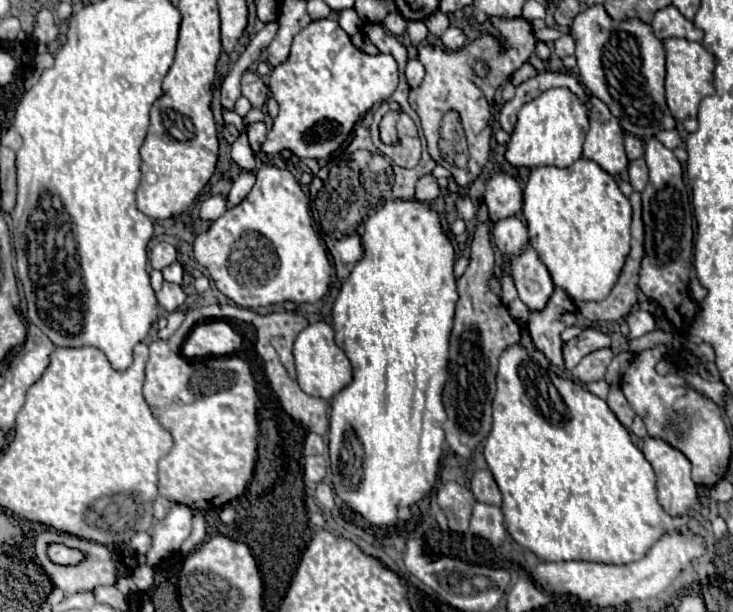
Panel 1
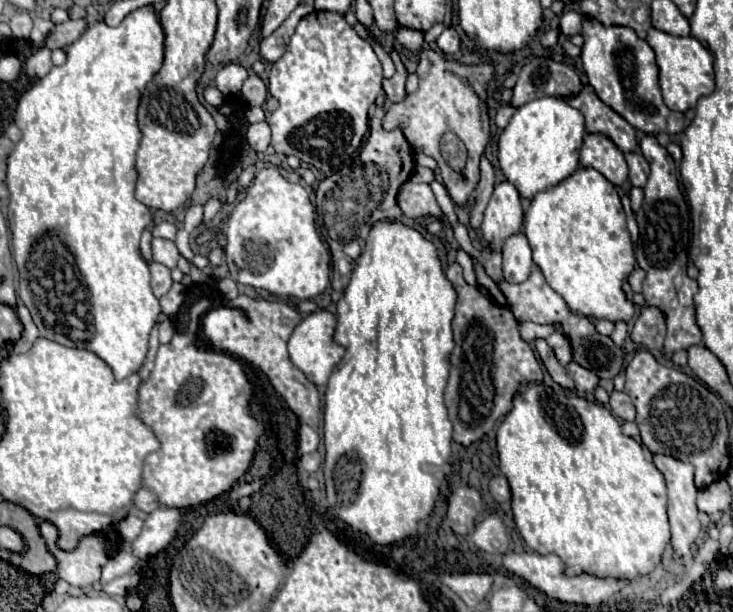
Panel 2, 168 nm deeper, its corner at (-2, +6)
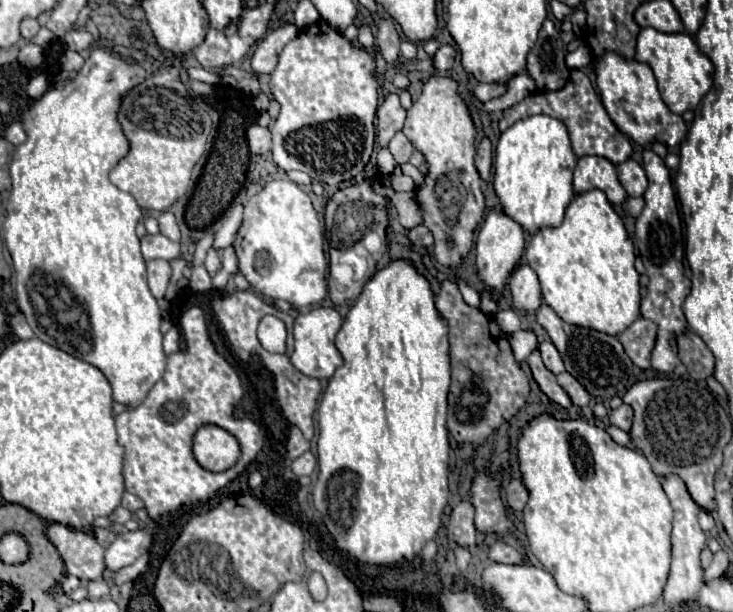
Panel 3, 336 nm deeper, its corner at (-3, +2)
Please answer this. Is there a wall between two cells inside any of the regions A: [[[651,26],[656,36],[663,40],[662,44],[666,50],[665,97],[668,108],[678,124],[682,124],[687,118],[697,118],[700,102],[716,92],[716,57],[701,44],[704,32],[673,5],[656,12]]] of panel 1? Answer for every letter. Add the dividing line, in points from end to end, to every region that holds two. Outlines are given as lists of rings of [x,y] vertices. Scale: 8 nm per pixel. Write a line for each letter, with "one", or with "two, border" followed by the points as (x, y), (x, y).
A: two, border (663, 41), (670, 37), (682, 37), (700, 42)

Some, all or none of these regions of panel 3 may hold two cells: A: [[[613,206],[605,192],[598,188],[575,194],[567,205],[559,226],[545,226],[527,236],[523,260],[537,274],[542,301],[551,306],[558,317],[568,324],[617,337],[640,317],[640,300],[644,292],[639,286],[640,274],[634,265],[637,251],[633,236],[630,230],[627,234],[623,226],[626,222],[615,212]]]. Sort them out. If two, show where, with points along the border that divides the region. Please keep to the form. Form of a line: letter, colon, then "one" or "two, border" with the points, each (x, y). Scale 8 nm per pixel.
A: one

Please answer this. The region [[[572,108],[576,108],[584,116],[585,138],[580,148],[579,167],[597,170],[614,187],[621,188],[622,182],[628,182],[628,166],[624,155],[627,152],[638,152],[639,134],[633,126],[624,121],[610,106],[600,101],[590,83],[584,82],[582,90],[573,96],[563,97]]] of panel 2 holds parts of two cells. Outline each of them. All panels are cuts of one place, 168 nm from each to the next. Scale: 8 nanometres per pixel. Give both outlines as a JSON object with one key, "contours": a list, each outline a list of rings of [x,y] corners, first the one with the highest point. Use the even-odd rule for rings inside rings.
{"contours":[[[[584,82],[578,94],[563,99],[584,116],[585,133],[603,134],[606,138],[610,138],[624,155],[627,152],[638,152],[638,131],[624,121],[620,114],[616,114],[610,106],[600,101],[590,83]]],[[[585,133],[579,153],[579,167],[597,170],[610,184],[619,189],[620,184],[626,184],[629,179],[624,153],[603,134]]]]}

